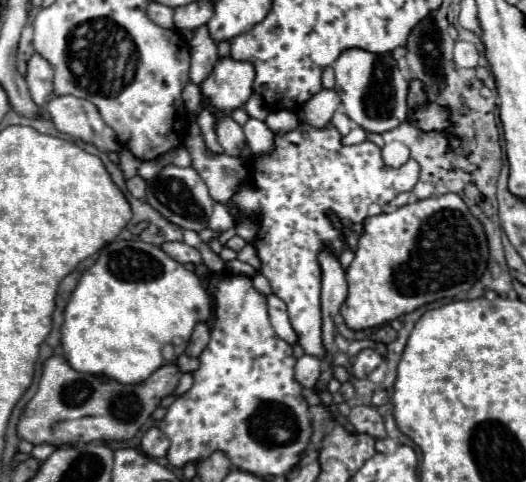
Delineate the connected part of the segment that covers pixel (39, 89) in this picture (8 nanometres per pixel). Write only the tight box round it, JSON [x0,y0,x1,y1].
[27,53,53,107]

